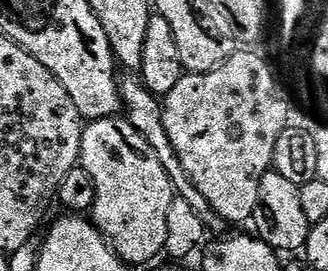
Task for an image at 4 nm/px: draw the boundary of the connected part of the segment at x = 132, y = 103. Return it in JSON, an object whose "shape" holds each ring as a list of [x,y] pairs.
{"shape":[[[125,73],[119,79],[119,83],[123,117],[127,118],[132,127],[141,134],[146,140],[146,144],[150,144],[150,148],[154,148],[154,156],[158,156],[158,161],[161,162],[162,168],[166,168],[166,176],[170,176],[170,184],[175,197],[186,200],[186,204],[190,204],[190,208],[194,208],[194,212],[198,212],[198,220],[202,220],[204,227],[211,233],[212,230],[216,233],[213,235],[223,235],[220,233],[226,229],[224,219],[218,217],[214,212],[214,208],[210,208],[210,204],[206,204],[206,199],[202,197],[202,192],[198,192],[198,188],[194,188],[190,176],[186,176],[186,172],[182,168],[182,160],[178,160],[178,152],[174,152],[174,144],[170,144],[170,136],[166,136],[166,124],[162,124],[164,107],[161,99],[157,95],[152,94],[150,88],[146,88],[143,77],[139,73]]]}

